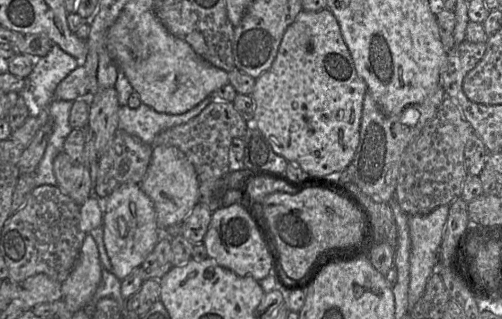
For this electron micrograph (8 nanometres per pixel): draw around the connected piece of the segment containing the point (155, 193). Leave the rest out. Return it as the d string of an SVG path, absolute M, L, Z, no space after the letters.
M159 145L153 147L146 175L139 185L153 202L156 220L161 230L172 225L181 225L199 202L200 182L194 165L175 146Z

